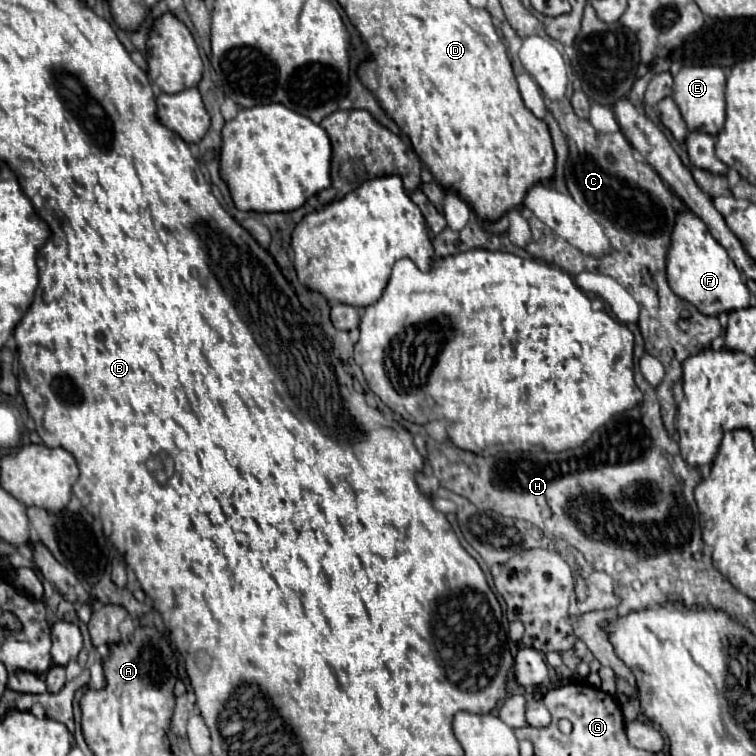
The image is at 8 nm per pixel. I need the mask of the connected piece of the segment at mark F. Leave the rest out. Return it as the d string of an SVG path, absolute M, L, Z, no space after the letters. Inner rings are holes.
M682 210L676 216L676 224L670 234L670 246L666 252L666 272L674 294L688 300L704 314L732 312L750 304L750 292L728 252L712 238L706 224L690 210Z

